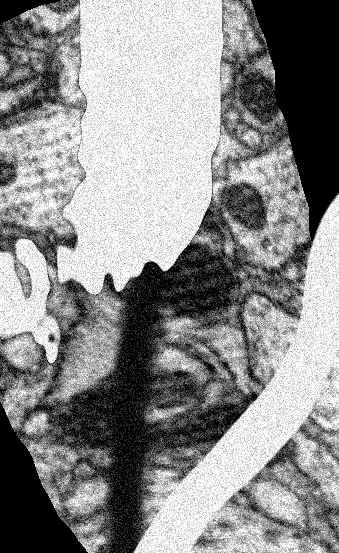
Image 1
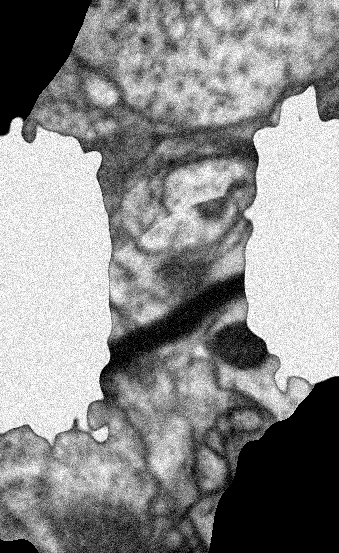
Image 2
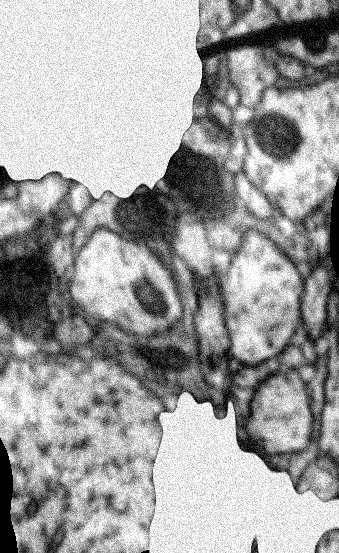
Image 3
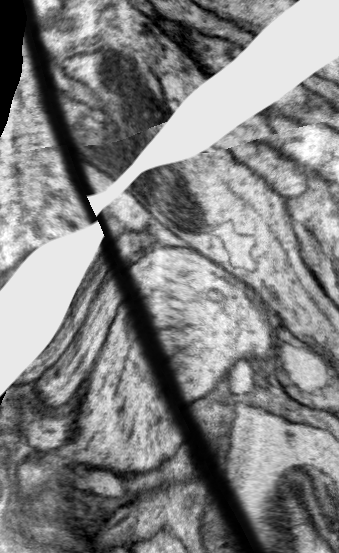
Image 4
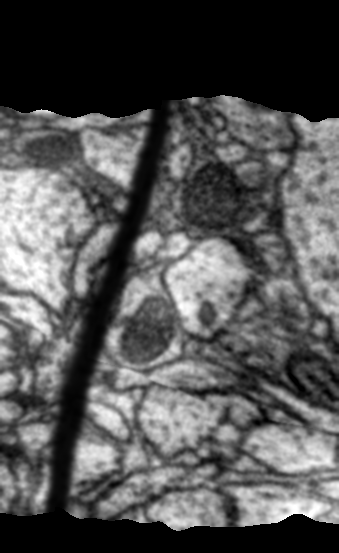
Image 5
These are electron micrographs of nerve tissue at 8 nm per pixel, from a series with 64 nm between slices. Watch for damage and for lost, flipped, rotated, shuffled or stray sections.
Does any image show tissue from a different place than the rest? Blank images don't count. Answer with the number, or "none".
4

